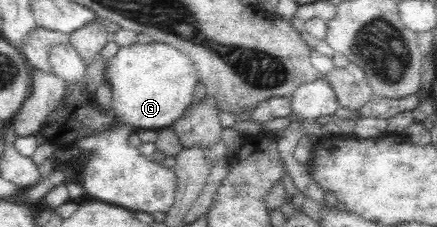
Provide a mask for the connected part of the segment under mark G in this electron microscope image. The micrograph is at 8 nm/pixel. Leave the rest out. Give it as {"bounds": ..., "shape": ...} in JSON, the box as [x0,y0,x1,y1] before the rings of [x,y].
{"bounds":[104,41,197,130],"shape":[[[153,41],[133,43],[121,47],[109,58],[104,78],[112,88],[110,107],[114,113],[134,130],[160,130],[171,126],[192,104],[197,72],[188,56],[175,47]]]}

